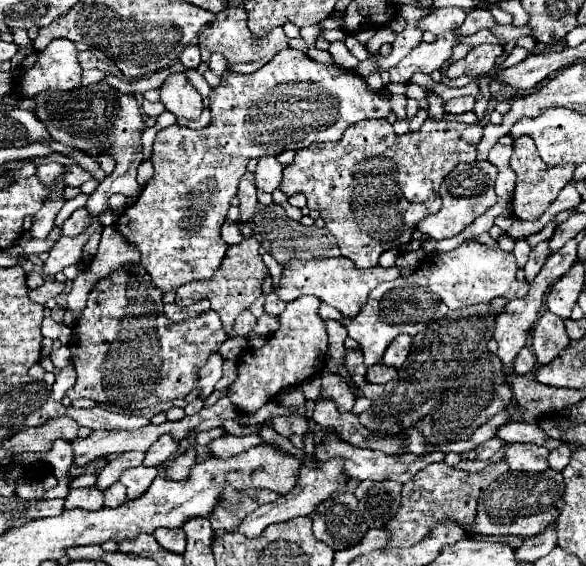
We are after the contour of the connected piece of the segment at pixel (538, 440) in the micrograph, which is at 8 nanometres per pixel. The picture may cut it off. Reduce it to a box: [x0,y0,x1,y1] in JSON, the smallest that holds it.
[496,422,562,450]

